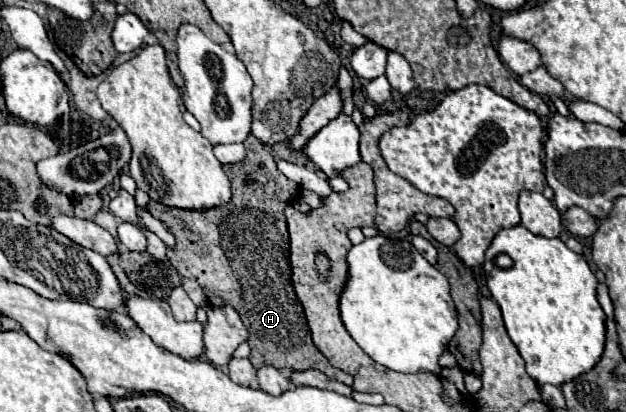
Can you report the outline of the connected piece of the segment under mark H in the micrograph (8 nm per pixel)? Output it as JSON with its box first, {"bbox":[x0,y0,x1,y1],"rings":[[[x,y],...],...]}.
{"bbox":[146,136,352,386],"rings":[[[250,136],[246,140],[246,148],[250,148],[250,150],[242,162],[224,166],[224,172],[228,174],[228,180],[232,184],[232,202],[230,204],[222,204],[222,206],[216,206],[210,210],[196,212],[196,210],[166,208],[158,202],[148,202],[146,210],[152,216],[156,216],[162,224],[166,224],[168,230],[176,238],[174,250],[166,250],[166,256],[184,278],[196,280],[202,286],[202,290],[208,298],[208,304],[234,306],[234,310],[240,314],[244,326],[250,332],[248,344],[252,348],[250,362],[254,368],[260,368],[262,364],[270,364],[278,370],[280,368],[292,368],[292,370],[314,368],[314,370],[324,372],[332,380],[352,386],[352,376],[334,368],[314,346],[302,304],[296,298],[294,286],[290,282],[290,260],[288,260],[290,258],[290,240],[288,240],[288,226],[284,224],[286,222],[284,208],[290,206],[294,198],[298,198],[300,186],[276,170],[276,162],[274,162],[272,154],[254,136]]]}

